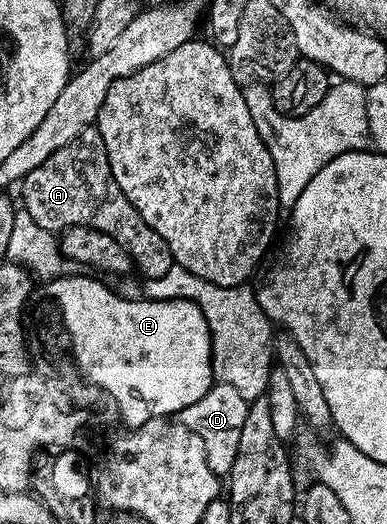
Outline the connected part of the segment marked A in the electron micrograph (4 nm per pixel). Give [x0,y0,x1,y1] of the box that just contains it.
[21,126,175,279]

